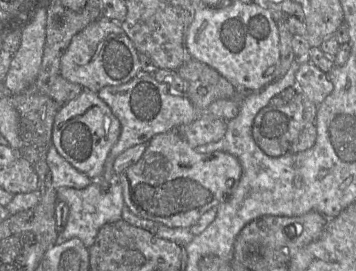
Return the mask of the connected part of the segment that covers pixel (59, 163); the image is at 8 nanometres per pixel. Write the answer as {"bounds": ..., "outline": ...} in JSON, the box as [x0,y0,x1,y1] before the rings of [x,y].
{"bounds":[46,145,93,189],"outline":[[[53,145],[47,152],[46,161],[52,174],[52,183],[55,189],[84,189],[93,181],[61,157]]]}

